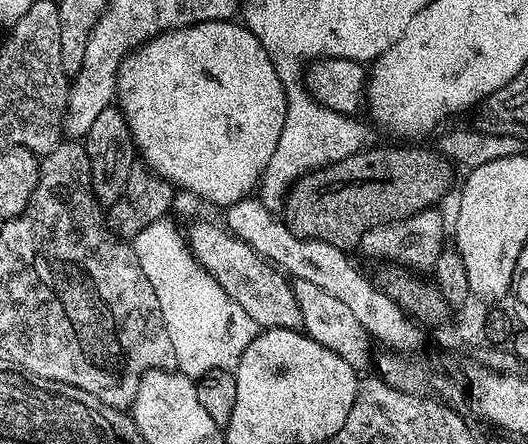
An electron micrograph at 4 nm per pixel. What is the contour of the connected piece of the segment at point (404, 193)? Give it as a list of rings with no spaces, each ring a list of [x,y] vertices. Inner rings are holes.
[[[380,145],[368,146],[367,150],[359,151],[356,155],[345,157],[341,161],[337,161],[333,165],[324,167],[322,171],[311,171],[307,175],[302,175],[300,179],[295,180],[291,185],[291,190],[287,192],[285,200],[285,222],[287,228],[292,233],[298,235],[300,239],[320,239],[334,247],[342,247],[344,249],[358,248],[360,246],[362,237],[370,227],[382,227],[384,223],[396,223],[398,219],[407,219],[413,213],[421,213],[422,211],[432,210],[443,199],[443,194],[447,191],[447,186],[451,183],[452,164],[444,159],[442,154],[436,153],[434,150],[425,151],[419,145],[403,145],[407,147],[379,147]]]

